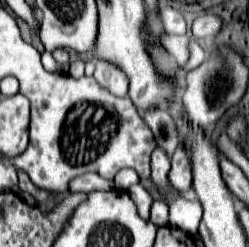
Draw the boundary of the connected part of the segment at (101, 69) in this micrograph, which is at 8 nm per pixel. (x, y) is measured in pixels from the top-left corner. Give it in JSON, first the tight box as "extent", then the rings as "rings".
{"extent":[94,60,126,98],"rings":[[[96,60],[94,78],[110,94],[120,96],[120,98],[126,96],[126,78],[122,78],[122,74],[118,74],[118,70],[114,70],[114,66],[110,66],[108,62],[98,62]]]}

